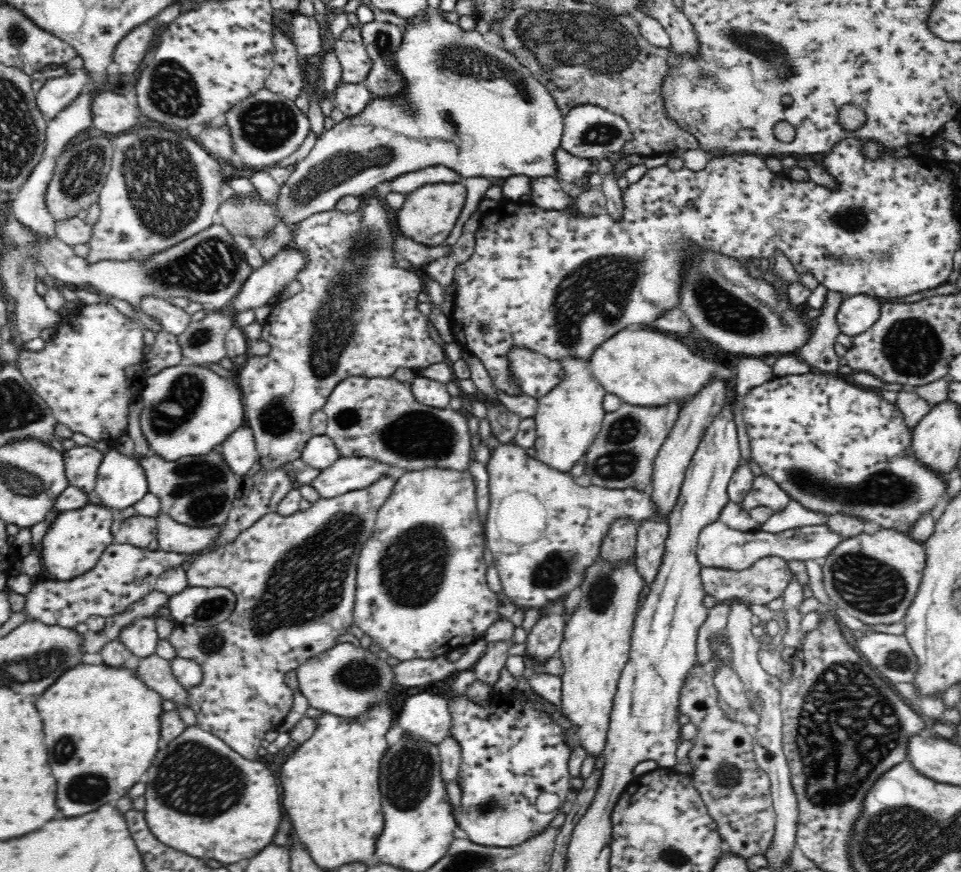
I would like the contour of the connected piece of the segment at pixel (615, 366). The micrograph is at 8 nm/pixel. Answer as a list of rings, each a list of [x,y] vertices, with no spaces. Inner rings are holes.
[[[631,326],[614,333],[614,336],[594,349],[588,360],[596,380],[606,392],[616,394],[622,403],[662,406],[675,398],[684,405],[686,398],[698,392],[698,388],[702,388],[712,376],[730,380],[728,368],[692,354],[682,342],[672,340],[666,334],[642,328],[644,326]]]

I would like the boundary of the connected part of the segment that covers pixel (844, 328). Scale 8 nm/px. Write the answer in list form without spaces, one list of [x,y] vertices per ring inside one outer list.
[[[868,294],[846,296],[836,316],[841,332],[851,337],[866,332],[882,316],[879,299]]]

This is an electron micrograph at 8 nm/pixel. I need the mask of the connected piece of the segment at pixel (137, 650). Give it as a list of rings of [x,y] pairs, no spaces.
[[[155,616],[138,618],[120,628],[117,640],[134,656],[144,658],[156,653],[158,634]]]

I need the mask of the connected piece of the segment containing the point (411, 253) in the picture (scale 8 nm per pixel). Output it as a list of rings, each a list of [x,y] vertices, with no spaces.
[[[402,234],[396,235],[393,242],[393,249],[396,254],[401,254],[419,270],[440,258],[450,257],[452,247],[453,246],[446,244],[440,246],[426,246],[412,240],[410,237],[404,237]]]

